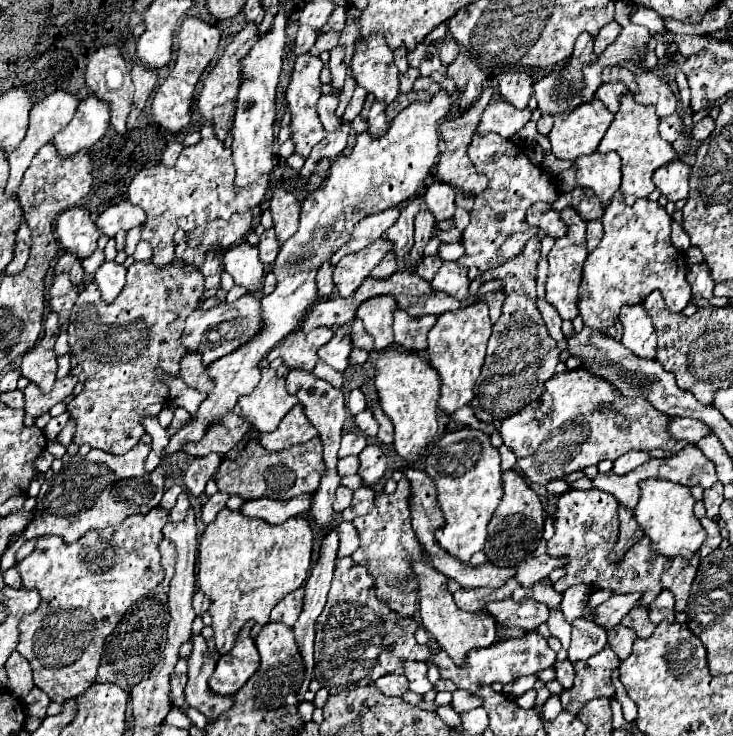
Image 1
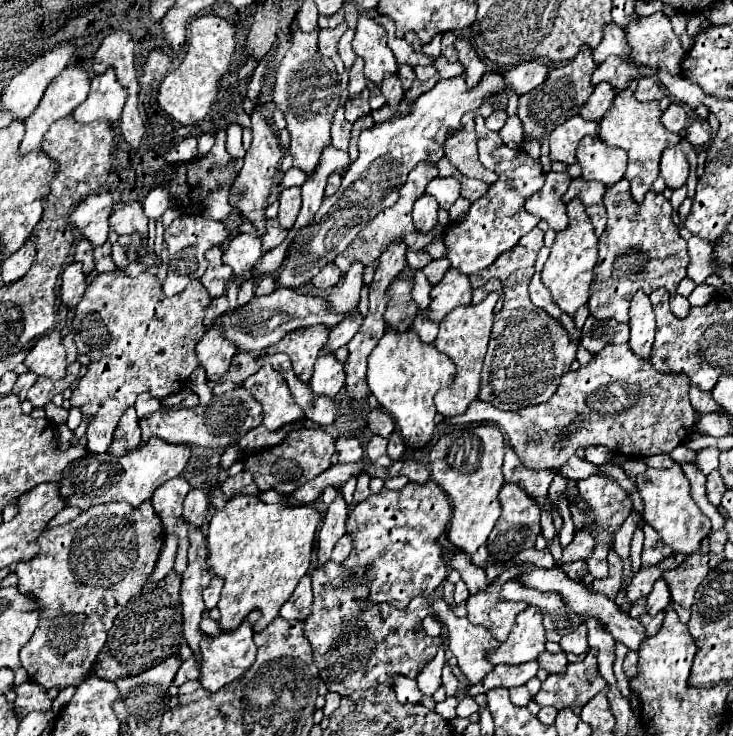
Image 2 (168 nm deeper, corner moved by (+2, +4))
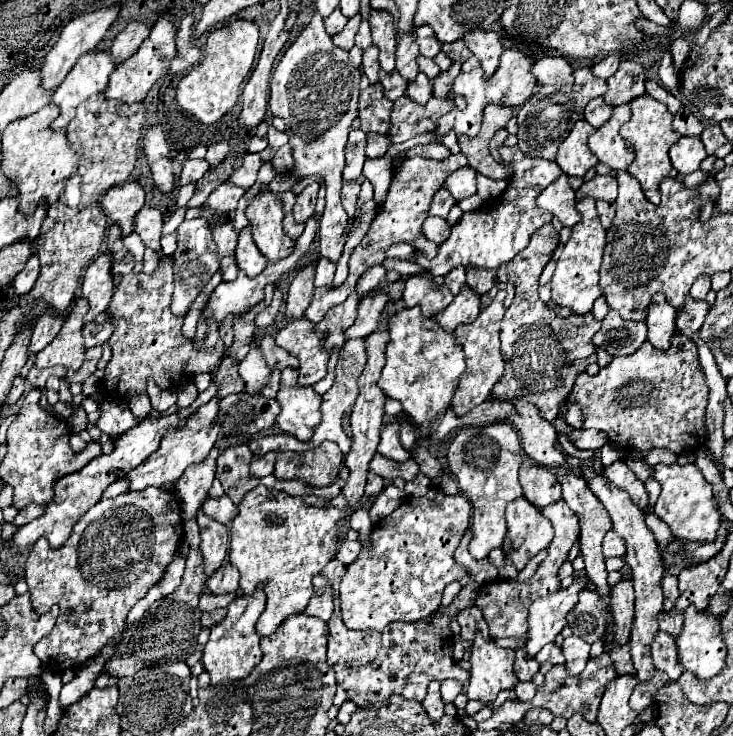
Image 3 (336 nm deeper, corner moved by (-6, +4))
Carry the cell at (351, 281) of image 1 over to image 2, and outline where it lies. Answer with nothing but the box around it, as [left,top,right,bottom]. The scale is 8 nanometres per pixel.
[327,263,363,313]

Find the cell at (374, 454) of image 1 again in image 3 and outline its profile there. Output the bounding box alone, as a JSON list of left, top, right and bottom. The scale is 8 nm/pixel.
[377,423,411,461]

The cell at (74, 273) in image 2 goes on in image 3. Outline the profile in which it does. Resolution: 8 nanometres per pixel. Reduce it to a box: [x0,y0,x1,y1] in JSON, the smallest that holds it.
[81,253,113,323]

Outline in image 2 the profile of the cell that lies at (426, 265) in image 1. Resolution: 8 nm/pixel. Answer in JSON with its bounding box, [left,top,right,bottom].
[423,257,451,285]

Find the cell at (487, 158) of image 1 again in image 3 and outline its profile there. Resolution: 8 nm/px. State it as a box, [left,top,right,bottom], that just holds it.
[415,145,561,277]

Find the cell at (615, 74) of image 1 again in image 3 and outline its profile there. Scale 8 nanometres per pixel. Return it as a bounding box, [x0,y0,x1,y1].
[603,61,647,105]

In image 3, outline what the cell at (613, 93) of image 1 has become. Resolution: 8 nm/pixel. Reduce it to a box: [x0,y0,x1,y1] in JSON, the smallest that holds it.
[585,97,613,127]

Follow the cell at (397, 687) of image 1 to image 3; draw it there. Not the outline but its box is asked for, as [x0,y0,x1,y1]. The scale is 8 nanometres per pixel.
[423,681,443,719]

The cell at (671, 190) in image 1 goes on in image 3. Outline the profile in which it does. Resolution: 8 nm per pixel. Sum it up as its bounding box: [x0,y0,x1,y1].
[669,137,707,177]

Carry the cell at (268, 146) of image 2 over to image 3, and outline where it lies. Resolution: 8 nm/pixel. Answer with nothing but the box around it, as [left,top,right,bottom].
[245,189,293,259]

